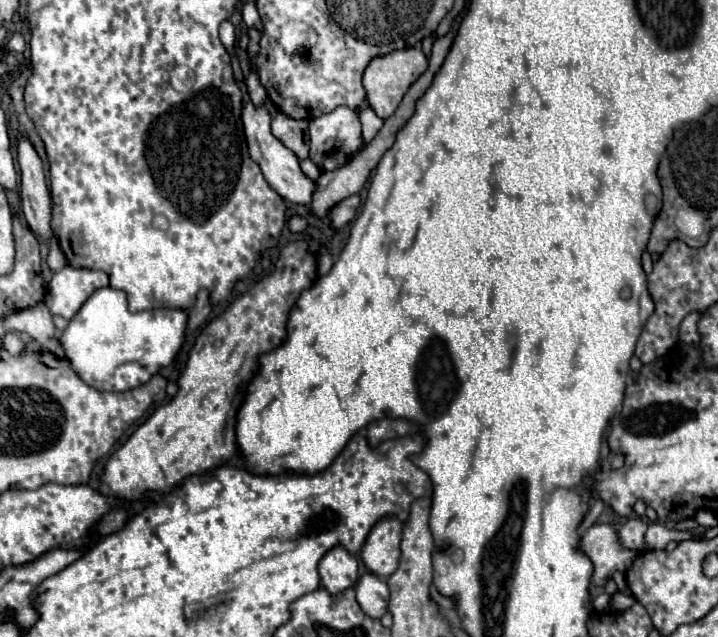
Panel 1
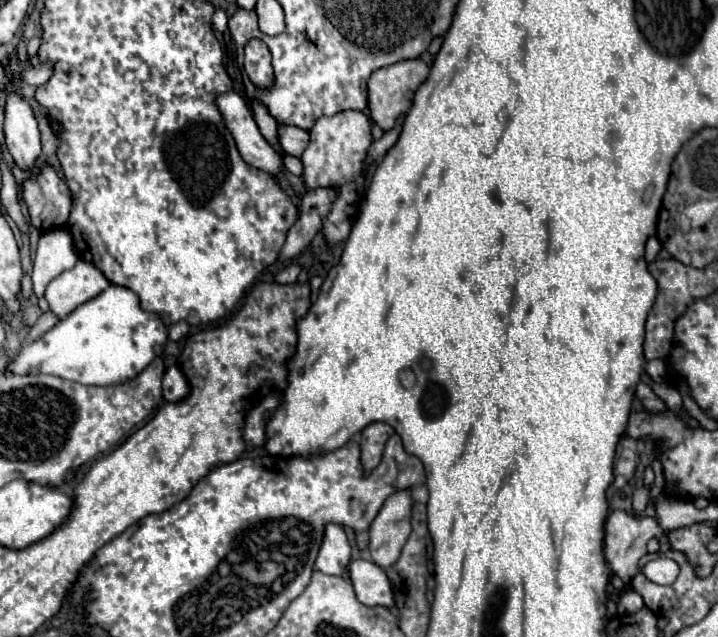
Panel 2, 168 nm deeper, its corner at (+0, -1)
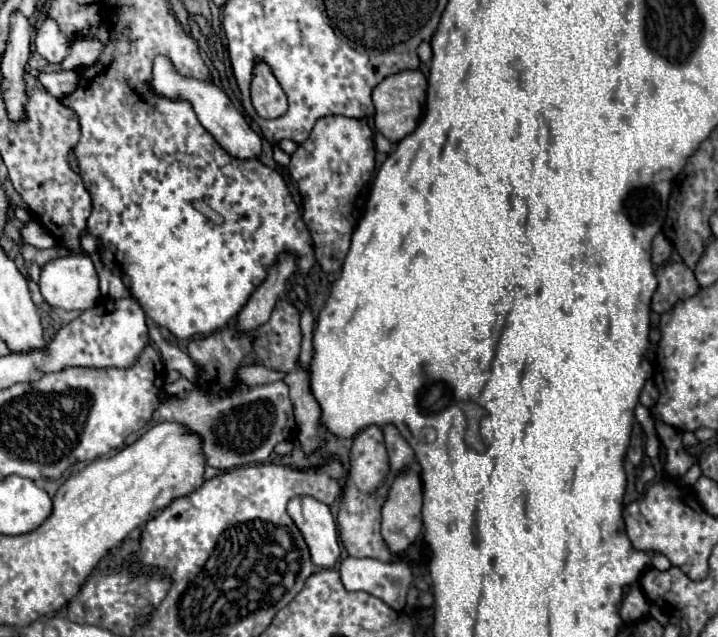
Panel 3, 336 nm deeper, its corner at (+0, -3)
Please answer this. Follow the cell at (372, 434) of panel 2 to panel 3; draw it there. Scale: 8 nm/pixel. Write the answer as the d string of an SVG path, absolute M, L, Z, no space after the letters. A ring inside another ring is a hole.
M368 426L354 438L354 446L350 452L350 470L346 478L344 496L340 502L340 512L338 512L340 540L346 546L348 554L354 558L376 558L380 562L392 560L392 554L388 552L380 536L380 508L386 500L390 480L392 480L392 474L388 466L388 454L384 446L382 428Z

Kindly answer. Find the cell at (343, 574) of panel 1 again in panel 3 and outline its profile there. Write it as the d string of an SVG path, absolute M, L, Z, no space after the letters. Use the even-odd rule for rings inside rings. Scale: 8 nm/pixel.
M298 496L290 500L288 514L304 534L314 566L334 568L342 548L330 508L310 496Z

